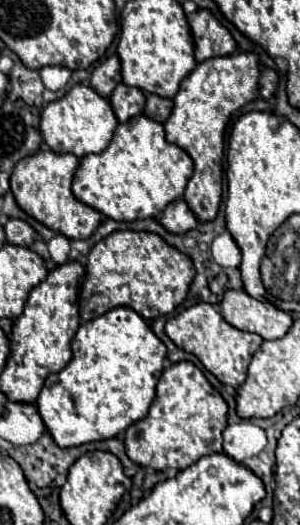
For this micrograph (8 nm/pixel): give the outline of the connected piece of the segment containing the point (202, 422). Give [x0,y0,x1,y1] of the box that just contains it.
[125,361,227,471]

